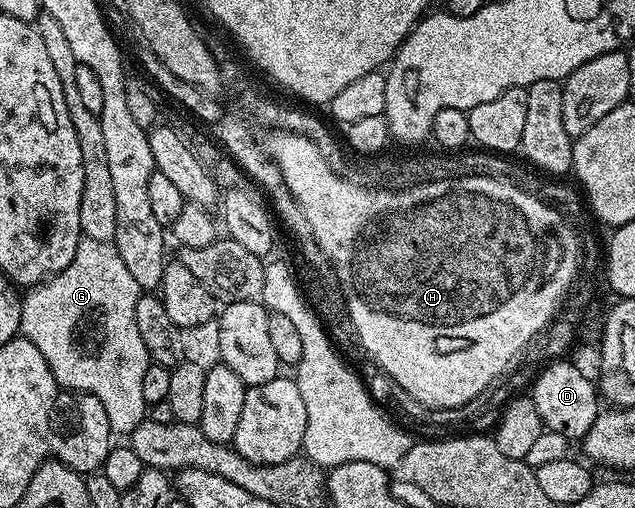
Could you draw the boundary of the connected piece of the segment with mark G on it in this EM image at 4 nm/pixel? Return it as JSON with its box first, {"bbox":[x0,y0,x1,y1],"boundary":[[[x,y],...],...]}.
{"bbox":[19,237,149,436],"boundary":[[[82,237],[69,268],[57,272],[46,282],[30,287],[21,298],[19,328],[22,337],[37,344],[60,388],[92,394],[101,400],[105,416],[109,416],[111,433],[115,436],[130,435],[131,430],[144,422],[149,414],[145,396],[141,396],[141,380],[147,371],[149,359],[145,343],[141,341],[141,332],[137,332],[135,309],[140,293],[137,280],[133,280],[129,268],[125,268],[125,260],[121,260],[111,242]]]}

